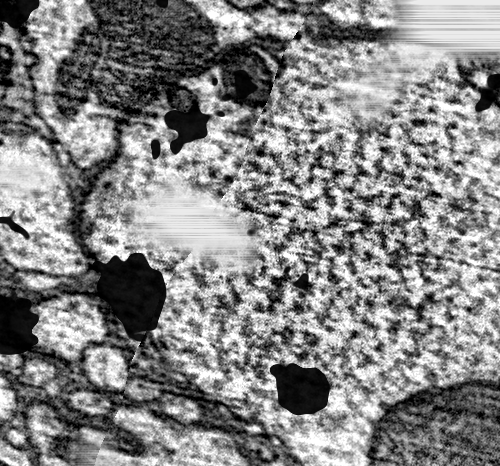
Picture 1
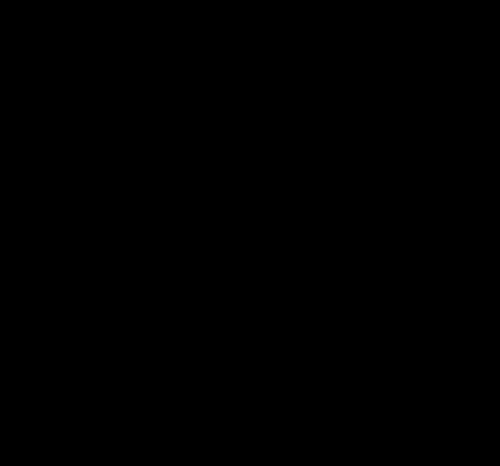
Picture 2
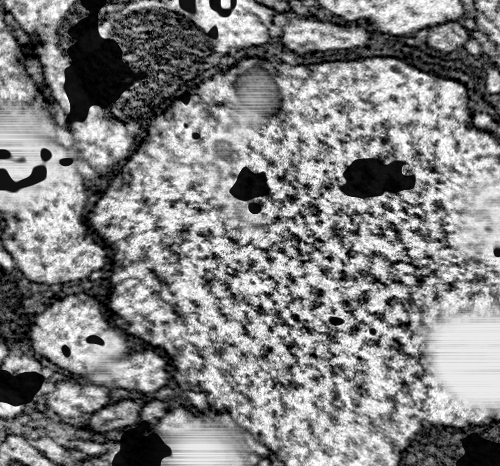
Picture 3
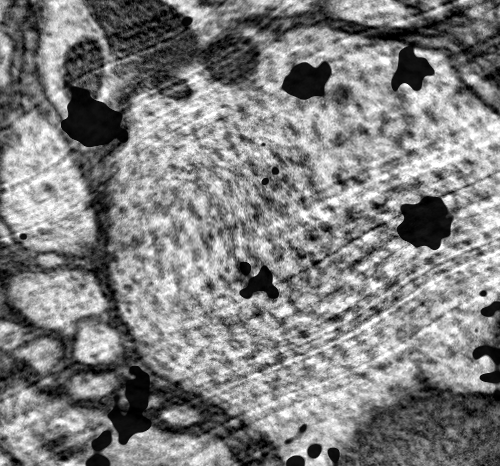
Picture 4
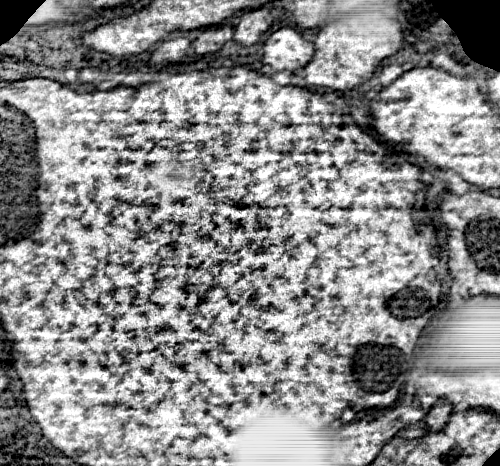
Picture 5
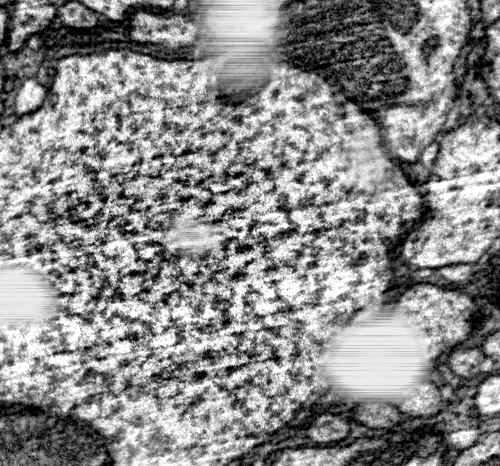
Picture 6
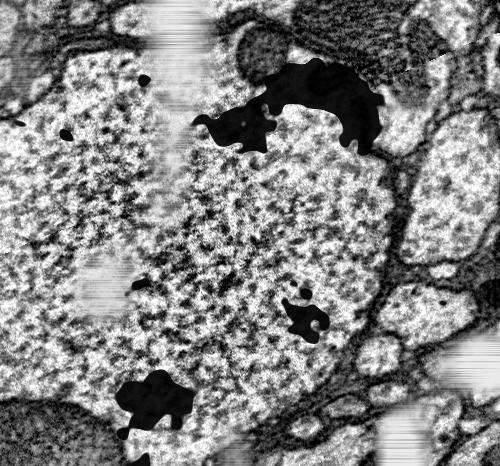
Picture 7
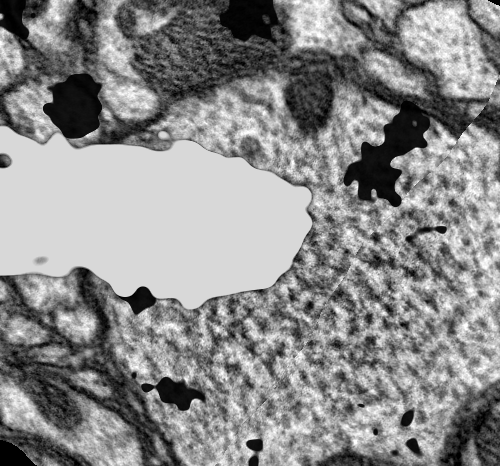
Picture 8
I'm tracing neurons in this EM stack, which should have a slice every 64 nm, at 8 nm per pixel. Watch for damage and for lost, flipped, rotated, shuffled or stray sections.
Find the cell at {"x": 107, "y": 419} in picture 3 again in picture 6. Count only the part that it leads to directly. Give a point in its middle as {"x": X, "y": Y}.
{"x": 372, "y": 414}

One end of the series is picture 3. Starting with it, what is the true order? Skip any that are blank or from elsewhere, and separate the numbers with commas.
3, 8, 6, 1, 7, 4, 5

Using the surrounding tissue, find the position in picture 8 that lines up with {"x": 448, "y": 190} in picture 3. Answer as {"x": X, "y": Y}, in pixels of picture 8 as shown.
{"x": 462, "y": 237}

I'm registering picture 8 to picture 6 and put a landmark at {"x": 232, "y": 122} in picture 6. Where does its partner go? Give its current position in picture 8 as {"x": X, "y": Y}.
{"x": 300, "y": 141}

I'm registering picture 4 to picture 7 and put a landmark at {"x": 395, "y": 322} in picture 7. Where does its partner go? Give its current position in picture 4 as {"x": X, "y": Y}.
{"x": 89, "y": 311}

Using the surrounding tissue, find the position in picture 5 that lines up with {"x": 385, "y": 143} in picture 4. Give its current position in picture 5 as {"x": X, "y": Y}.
{"x": 210, "y": 390}

